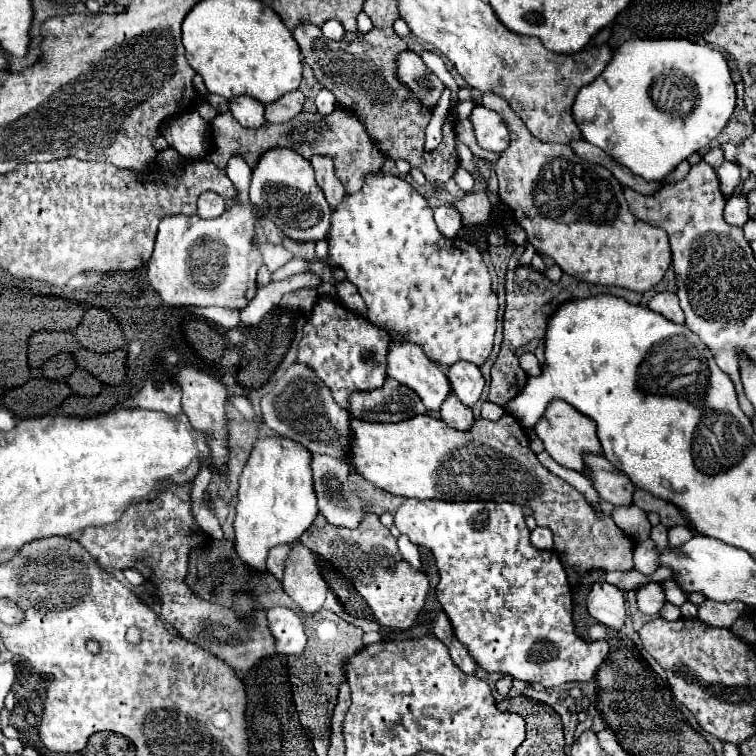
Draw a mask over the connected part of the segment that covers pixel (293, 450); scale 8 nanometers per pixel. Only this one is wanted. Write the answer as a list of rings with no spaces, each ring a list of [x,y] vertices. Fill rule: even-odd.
[[[267,436],[253,444],[251,454],[239,476],[239,494],[237,494],[237,518],[235,518],[235,550],[241,562],[255,570],[265,570],[265,560],[269,548],[277,544],[289,544],[299,540],[299,536],[313,524],[317,516],[317,494],[313,494],[313,472],[309,468],[311,452],[291,438]]]

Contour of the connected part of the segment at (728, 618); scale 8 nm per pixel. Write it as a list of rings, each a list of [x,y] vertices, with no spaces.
[[[705,600],[699,606],[697,618],[709,626],[715,626],[715,628],[731,628],[743,616],[743,610],[745,610],[745,606],[741,602],[723,604],[723,602]]]

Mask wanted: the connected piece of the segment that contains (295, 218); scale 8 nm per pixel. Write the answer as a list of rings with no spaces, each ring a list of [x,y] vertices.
[[[273,148],[261,156],[257,168],[253,170],[249,198],[271,222],[283,230],[285,236],[293,238],[295,242],[319,242],[329,234],[333,208],[317,186],[309,160],[301,158],[293,150]]]

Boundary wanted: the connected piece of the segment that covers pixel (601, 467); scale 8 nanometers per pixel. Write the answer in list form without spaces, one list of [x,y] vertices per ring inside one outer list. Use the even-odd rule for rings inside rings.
[[[583,454],[583,464],[589,480],[593,482],[601,500],[611,502],[613,506],[629,506],[633,496],[633,484],[621,470],[617,470],[601,454]]]

